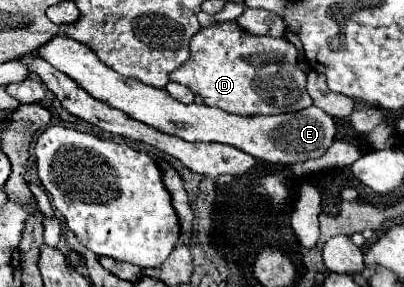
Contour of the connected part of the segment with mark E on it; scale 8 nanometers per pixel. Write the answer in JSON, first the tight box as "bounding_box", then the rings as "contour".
{"bounding_box":[36,37,336,165],"contour":[[[52,37],[44,49],[36,49],[36,55],[48,61],[54,69],[60,69],[68,77],[72,77],[82,89],[86,89],[92,97],[128,113],[136,121],[142,121],[162,133],[176,135],[184,141],[200,141],[200,143],[228,143],[258,161],[266,161],[272,165],[292,165],[304,163],[314,157],[322,157],[328,147],[334,143],[336,123],[318,107],[308,107],[298,113],[284,115],[254,115],[242,117],[234,113],[220,111],[208,105],[184,105],[168,95],[166,89],[156,89],[152,85],[144,85],[142,81],[124,77],[114,69],[106,67],[88,45],[80,45],[72,41],[72,37]]]}

